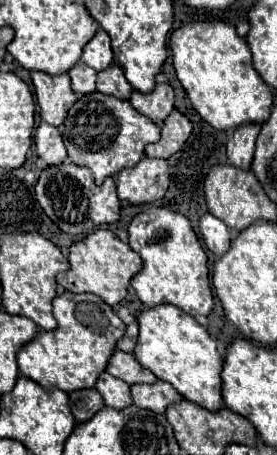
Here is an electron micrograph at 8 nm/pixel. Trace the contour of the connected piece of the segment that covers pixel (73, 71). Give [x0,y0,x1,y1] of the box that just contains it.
[69,61,97,93]

